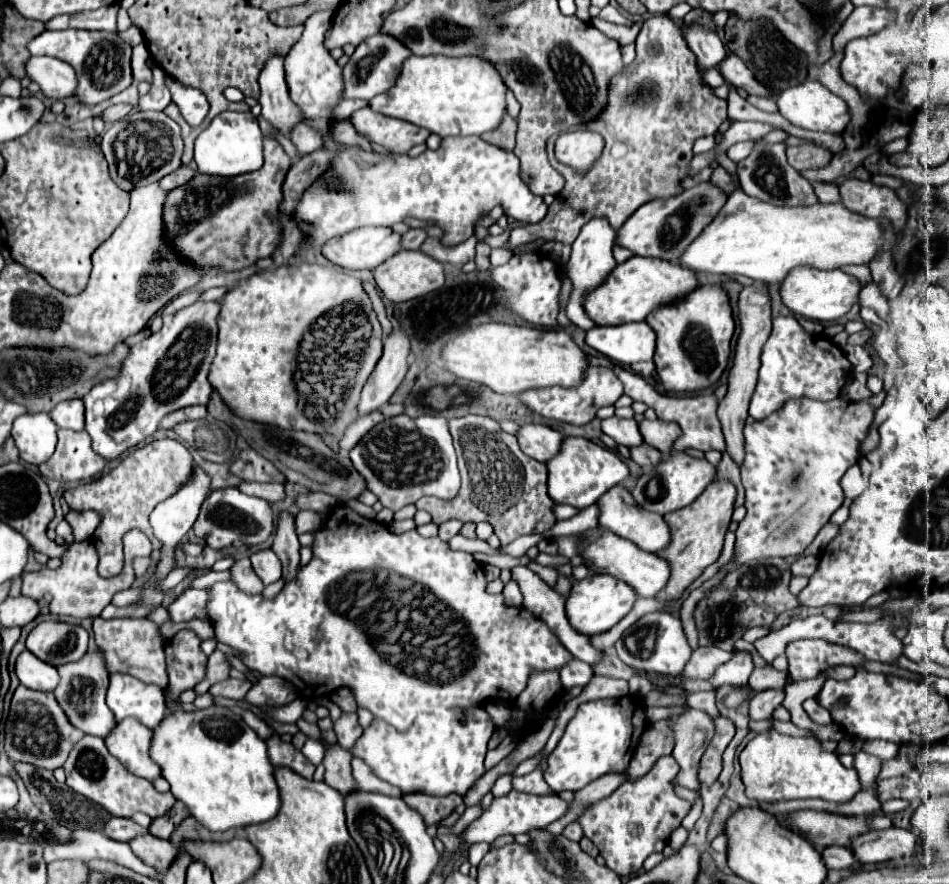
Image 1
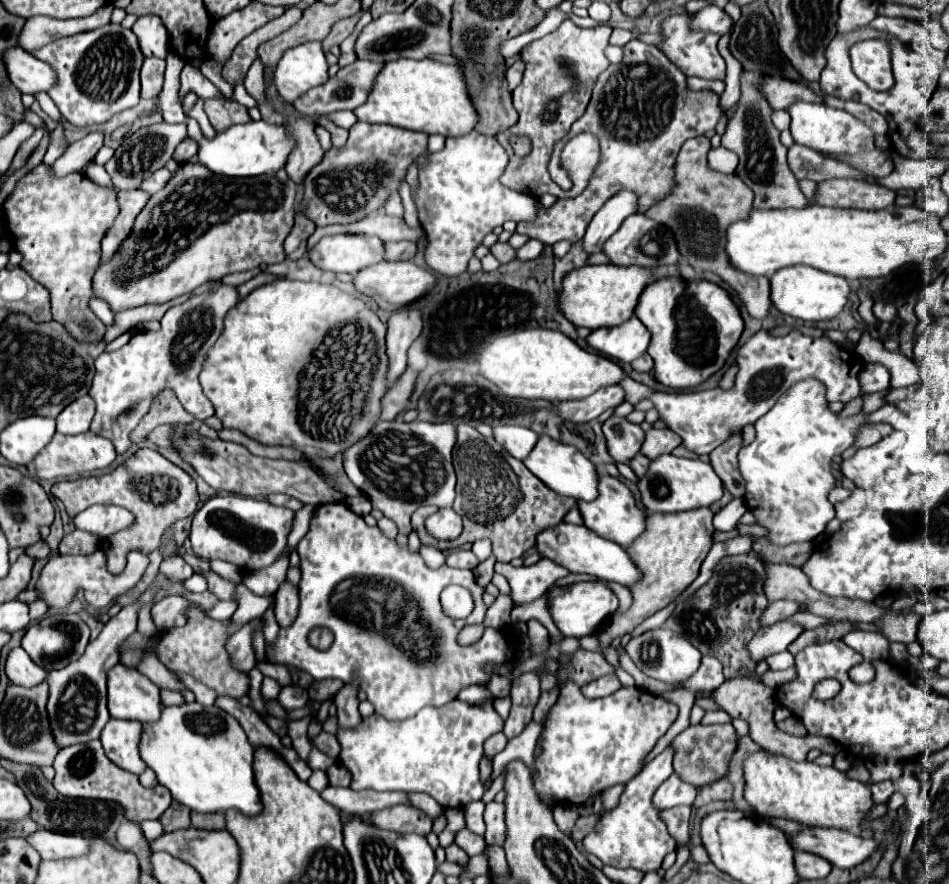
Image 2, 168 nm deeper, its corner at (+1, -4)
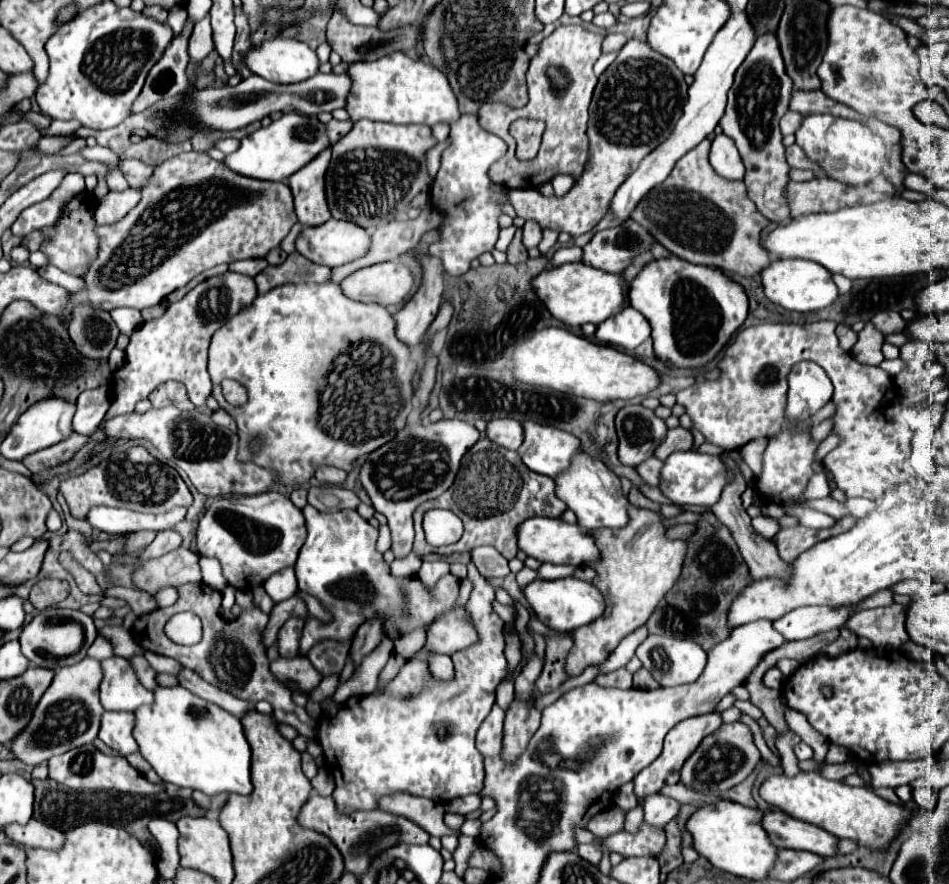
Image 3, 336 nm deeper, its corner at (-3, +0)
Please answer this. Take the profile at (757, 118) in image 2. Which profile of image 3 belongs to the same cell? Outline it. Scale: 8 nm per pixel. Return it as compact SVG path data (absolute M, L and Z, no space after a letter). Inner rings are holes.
M764 34L764 38L758 38L746 60L740 64L740 68L734 74L734 84L732 90L728 92L728 104L724 118L720 118L720 128L724 130L726 136L730 136L742 156L742 162L746 166L746 178L744 184L748 188L748 198L758 206L758 210L770 220L770 222L784 222L788 220L790 208L784 198L784 188L790 182L788 180L788 162L784 156L784 146L782 146L782 134L780 134L780 118L788 112L788 98L792 96L792 80L784 72L784 62L780 54L780 46L774 34Z

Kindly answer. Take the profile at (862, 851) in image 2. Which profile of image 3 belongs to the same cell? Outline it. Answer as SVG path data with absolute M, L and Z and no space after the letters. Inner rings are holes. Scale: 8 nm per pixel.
M782 810L766 812L762 818L764 830L768 830L768 836L772 838L772 844L776 848L792 848L792 850L808 850L818 856L834 856L838 840L828 834L826 830L796 820Z

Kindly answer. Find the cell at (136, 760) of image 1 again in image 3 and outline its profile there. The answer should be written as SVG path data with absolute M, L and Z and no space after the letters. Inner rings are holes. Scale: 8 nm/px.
M104 712L98 738L112 750L118 750L122 756L128 756L138 750L138 744L132 738L132 728L134 728L132 712Z

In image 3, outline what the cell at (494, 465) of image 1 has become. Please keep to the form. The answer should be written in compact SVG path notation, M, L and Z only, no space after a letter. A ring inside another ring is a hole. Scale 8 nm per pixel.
M480 438L480 442L464 456L460 472L452 484L452 488L446 490L436 500L428 500L420 504L414 512L414 550L418 554L452 554L452 552L468 552L476 546L494 546L504 558L512 560L518 552L516 546L516 526L524 522L526 518L534 516L550 516L560 518L566 510L564 502L556 498L554 494L554 482L548 476L540 476L526 468L518 456L518 452L506 450L502 446L496 446L488 438ZM534 506L538 512L534 512ZM432 508L446 508L452 510L462 522L464 522L464 536L450 546L434 548L426 542L424 530L422 530L422 516L426 510Z

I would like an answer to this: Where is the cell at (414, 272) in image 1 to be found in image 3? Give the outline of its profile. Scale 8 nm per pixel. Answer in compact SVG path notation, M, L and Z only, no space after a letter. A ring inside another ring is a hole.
M398 260L360 268L340 282L342 294L358 302L376 302L382 306L404 302L412 288L412 272Z

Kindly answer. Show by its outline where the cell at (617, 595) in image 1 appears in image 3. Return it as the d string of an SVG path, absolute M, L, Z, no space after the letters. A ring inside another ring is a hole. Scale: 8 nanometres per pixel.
M574 576L560 578L560 580L532 580L528 586L522 588L530 608L534 610L536 618L556 632L572 632L578 626L590 624L604 612L604 596L596 590L590 582L578 580Z

